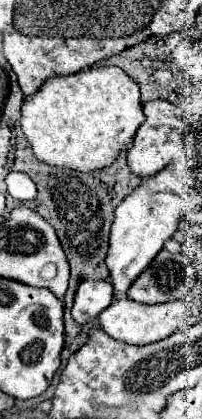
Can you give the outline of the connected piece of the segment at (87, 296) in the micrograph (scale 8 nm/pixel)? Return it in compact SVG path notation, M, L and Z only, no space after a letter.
M85 280L79 284L75 292L73 318L79 324L87 324L95 320L95 316L107 308L113 300L113 286L105 280Z

